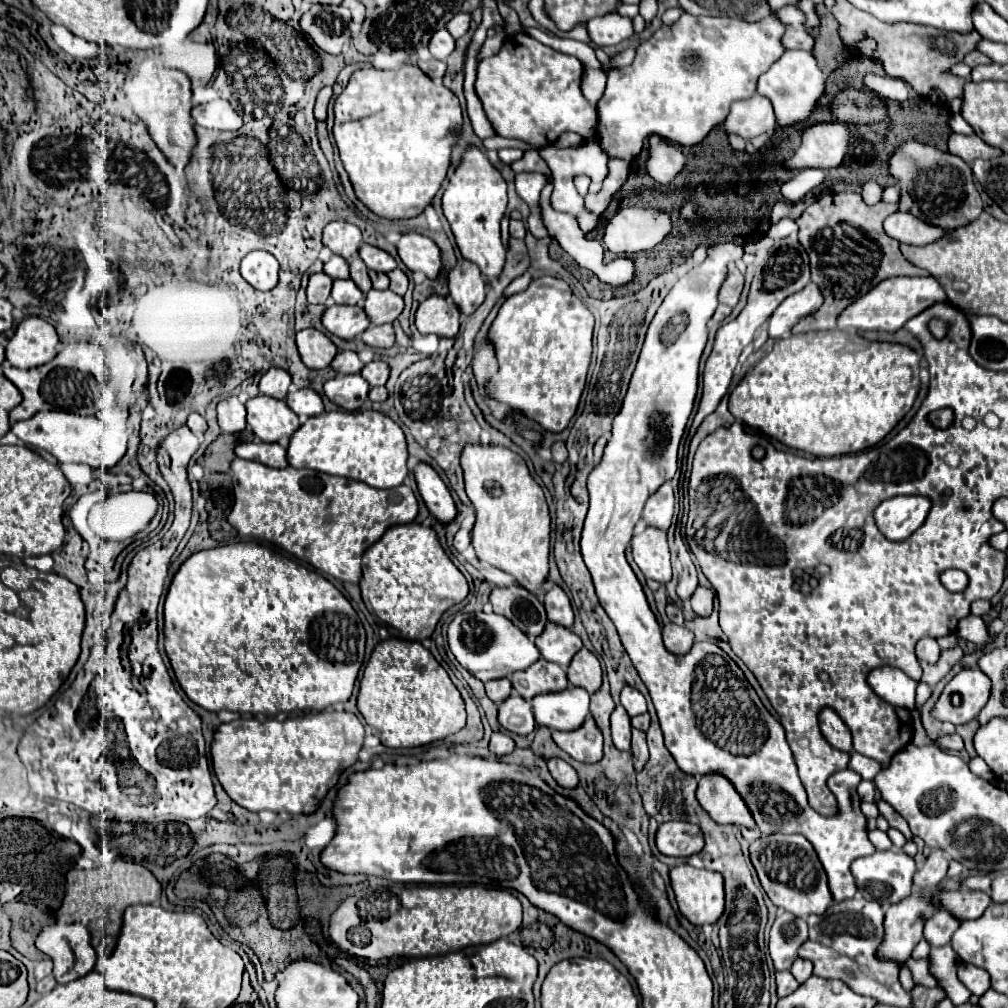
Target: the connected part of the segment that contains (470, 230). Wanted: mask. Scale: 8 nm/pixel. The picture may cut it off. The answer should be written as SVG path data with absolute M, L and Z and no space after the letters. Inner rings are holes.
M471 147L449 179L443 193L443 213L451 225L461 255L475 263L487 285L497 281L505 267L505 249L501 245L499 223L507 209L507 185L501 173L489 163L487 155Z

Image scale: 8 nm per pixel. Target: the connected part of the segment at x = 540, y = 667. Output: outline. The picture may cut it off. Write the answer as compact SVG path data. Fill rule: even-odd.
M539 659L535 665L525 669L525 673L513 673L513 689L525 699L531 701L539 693L557 693L569 687L565 671L549 661Z

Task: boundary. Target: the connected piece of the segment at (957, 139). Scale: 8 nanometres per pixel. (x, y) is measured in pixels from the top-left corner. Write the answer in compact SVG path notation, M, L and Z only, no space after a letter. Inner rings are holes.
M951 133L947 147L951 153L963 157L963 161L967 163L971 163L973 159L991 159L1001 153L1001 149L989 147L977 135L959 135L959 133Z

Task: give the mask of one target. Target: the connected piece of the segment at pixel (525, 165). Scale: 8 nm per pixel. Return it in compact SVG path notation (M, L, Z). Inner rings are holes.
M537 149L525 151L525 155L523 155L519 161L511 163L511 169L513 169L515 173L523 173L523 171L541 171L541 173L549 173L549 171L545 169L545 163L543 163L541 155L537 153Z

